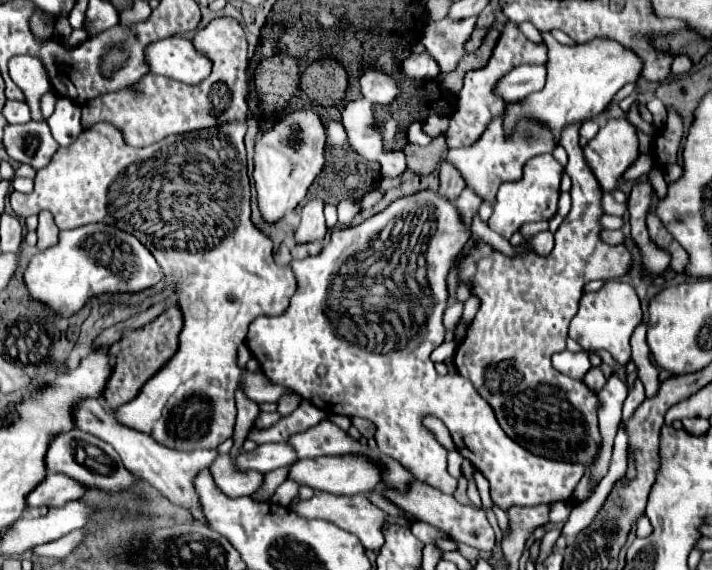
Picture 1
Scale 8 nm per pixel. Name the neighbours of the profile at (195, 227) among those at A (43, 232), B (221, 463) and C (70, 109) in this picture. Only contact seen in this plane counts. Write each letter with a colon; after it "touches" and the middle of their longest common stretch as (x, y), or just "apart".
A: touches (53, 218)
B: touches (224, 441)
C: touches (73, 141)

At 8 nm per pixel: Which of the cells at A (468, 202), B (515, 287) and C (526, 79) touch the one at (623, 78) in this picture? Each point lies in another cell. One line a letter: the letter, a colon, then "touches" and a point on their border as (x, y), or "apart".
A: apart
B: touches (567, 126)
C: touches (535, 91)

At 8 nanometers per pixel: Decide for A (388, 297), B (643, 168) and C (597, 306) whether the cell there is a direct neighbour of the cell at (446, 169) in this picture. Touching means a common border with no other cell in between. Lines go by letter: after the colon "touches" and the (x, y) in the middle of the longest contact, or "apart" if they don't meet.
A: touches (444, 196)
B: apart
C: apart

